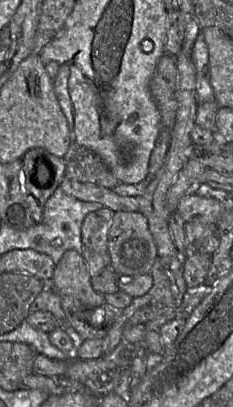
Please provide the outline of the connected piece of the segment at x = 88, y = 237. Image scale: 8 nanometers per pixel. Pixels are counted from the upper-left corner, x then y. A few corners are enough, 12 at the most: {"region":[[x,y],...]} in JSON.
{"region":[[102,207],[85,216],[85,248],[107,257],[114,213]]}

